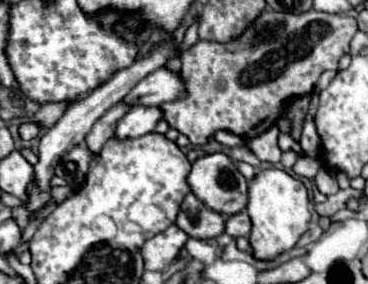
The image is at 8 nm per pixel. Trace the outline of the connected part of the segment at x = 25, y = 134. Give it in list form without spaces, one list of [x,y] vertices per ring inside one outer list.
[[[27,120],[27,122],[23,122],[23,124],[19,126],[19,136],[21,136],[23,140],[37,138],[37,136],[41,136],[41,132],[43,132],[43,126],[41,126],[39,122],[31,122],[31,120]]]

